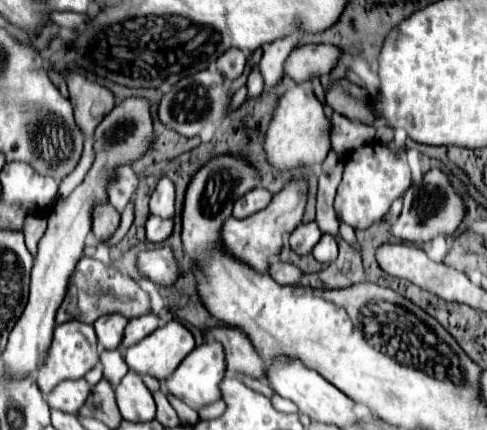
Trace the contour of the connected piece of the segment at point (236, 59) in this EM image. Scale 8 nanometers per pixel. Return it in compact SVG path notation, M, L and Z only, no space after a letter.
M230 47L228 51L224 51L224 53L216 59L218 71L226 73L226 77L228 77L230 81L236 79L236 77L242 73L244 65L246 65L246 55L244 55L240 49L236 49L236 47Z

